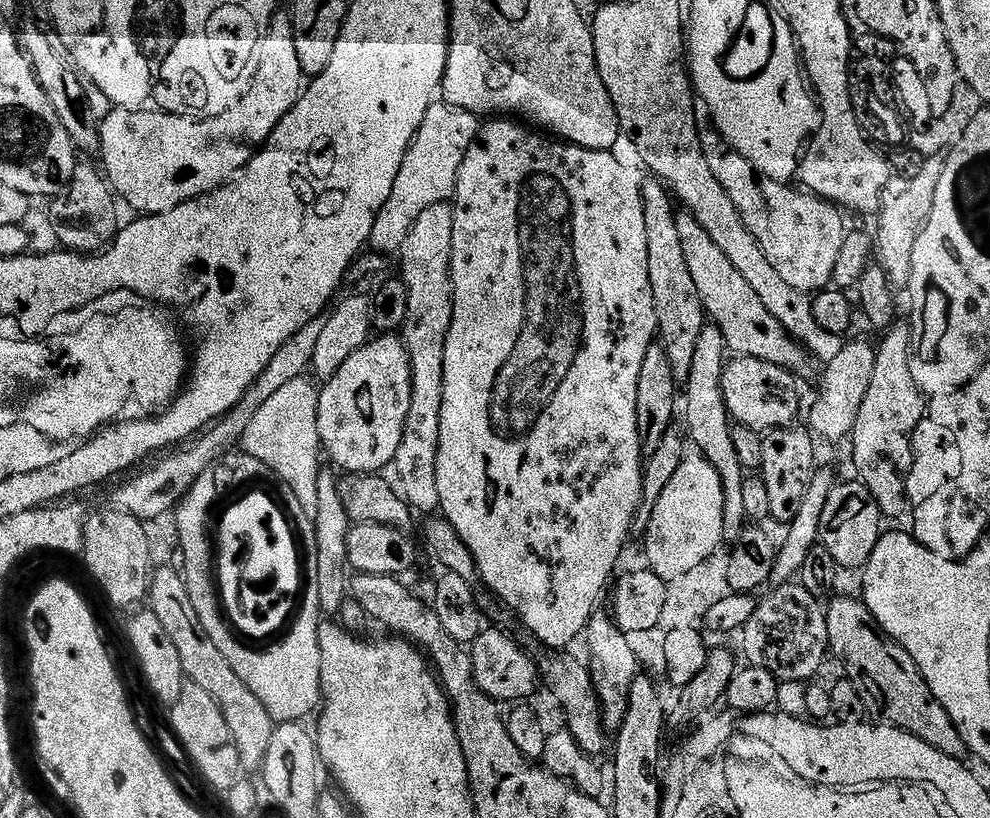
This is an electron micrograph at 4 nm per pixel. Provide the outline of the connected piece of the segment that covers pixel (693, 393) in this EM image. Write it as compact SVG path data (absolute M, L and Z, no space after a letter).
M705 323L702 334L698 334L698 346L694 346L694 363L690 366L690 378L682 392L682 416L688 419L687 435L697 444L701 455L718 470L723 486L722 542L731 546L740 540L748 524L743 503L743 485L746 471L742 466L732 437L733 421L728 415L726 398L722 394L722 374L729 359L728 343L720 327Z

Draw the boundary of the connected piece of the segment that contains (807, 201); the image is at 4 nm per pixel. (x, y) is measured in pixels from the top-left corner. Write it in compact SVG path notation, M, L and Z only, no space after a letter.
M701 131L700 141L706 163L714 170L714 178L718 178L722 190L730 194L730 202L734 202L742 222L746 222L746 230L754 234L774 271L788 285L794 286L794 290L815 294L829 287L838 254L842 254L845 213L821 196L813 196L807 190L795 192L785 181L761 176L745 156L729 148L719 131Z

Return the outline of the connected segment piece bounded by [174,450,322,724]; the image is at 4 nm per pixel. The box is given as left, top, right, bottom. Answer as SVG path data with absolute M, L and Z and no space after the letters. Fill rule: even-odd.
M237 450L231 456L224 456L221 460L216 460L194 482L192 489L184 495L184 499L174 509L176 536L180 539L177 540L178 547L186 552L187 557L186 568L182 575L186 582L186 591L190 594L190 602L193 604L206 634L210 634L210 642L214 642L214 646L218 646L218 650L222 650L222 654L226 658L226 662L230 662L234 674L238 674L238 678L242 678L242 682L246 682L246 686L250 686L254 698L258 698L258 702L262 702L262 706L266 706L266 710L272 716L273 721L282 724L304 722L307 721L307 716L312 711L315 713L322 704L320 695L322 654L318 642L322 613L318 602L318 584L312 584L312 588L308 588L308 608L304 608L304 616L300 616L300 624L296 624L296 632L292 632L292 636L288 636L288 640L284 640L284 644L280 644L280 648L272 648L272 652L264 652L264 656L260 656L260 652L244 652L244 648L240 648L240 644L232 644L232 640L228 640L228 632L224 632L224 624L220 624L220 616L216 616L216 592L212 592L212 564L208 564L208 540L204 540L204 516L208 516L208 508L236 508L243 504L244 500L252 499L253 496L264 497L264 500L268 500L269 504L277 504L279 501L290 518L301 510L300 502L296 499L292 488L279 481L278 476L269 465L259 461L258 458L248 456L243 450ZM274 485L279 488L277 492L272 490Z

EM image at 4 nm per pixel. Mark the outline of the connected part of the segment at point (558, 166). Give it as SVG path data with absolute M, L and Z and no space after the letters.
M492 118L481 127L470 150L466 150L462 158L452 213L454 314L450 334L446 334L442 422L438 434L439 511L469 547L483 587L500 604L511 608L519 616L521 625L538 634L542 642L564 650L571 640L579 636L581 639L604 587L609 587L616 559L624 552L624 543L628 540L628 532L633 531L636 511L643 497L646 455L638 434L638 374L642 374L646 350L650 350L657 339L658 329L646 254L642 180L612 152L579 148L577 144L549 138L512 118Z

